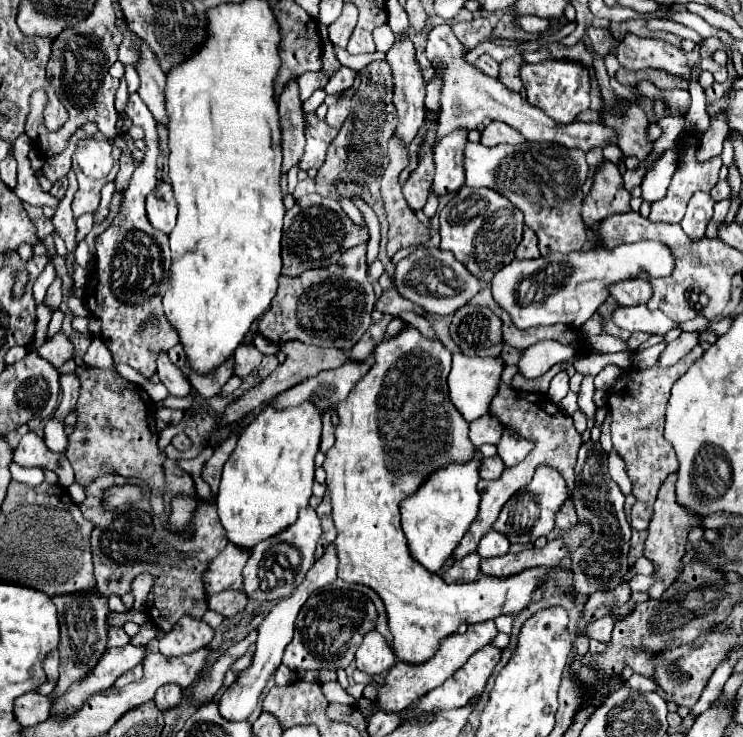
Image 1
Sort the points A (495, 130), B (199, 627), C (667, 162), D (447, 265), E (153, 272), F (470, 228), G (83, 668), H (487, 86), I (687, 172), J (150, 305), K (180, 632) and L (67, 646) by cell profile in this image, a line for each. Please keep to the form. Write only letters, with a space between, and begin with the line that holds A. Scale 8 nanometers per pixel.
A
B K
C
D
E J
F
G L
H
I

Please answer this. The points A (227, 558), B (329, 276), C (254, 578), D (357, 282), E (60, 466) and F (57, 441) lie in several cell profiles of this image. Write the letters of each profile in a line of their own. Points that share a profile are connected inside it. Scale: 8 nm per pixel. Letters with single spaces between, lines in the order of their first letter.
A
B D
C
E
F

